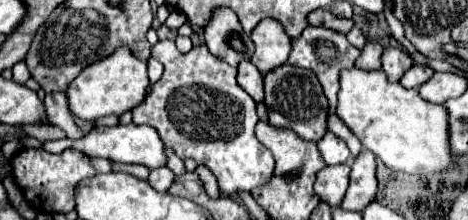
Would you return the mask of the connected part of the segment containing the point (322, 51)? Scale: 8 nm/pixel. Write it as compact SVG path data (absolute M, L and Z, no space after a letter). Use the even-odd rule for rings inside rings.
M307 27L307 29L303 31L303 35L293 41L293 51L291 51L291 55L289 55L289 63L291 63L291 65L303 67L303 69L311 69L311 71L317 75L319 83L323 85L325 97L327 97L327 101L329 101L327 129L329 129L333 135L341 137L341 139L347 143L347 147L349 147L349 151L351 151L353 157L361 151L361 141L357 141L357 137L353 137L353 131L337 117L335 109L337 109L339 73L341 73L341 69L353 69L353 63L355 63L357 57L359 57L359 49L353 47L353 45L347 41L347 37L345 37L343 33L337 33L337 31L327 29L327 27Z

